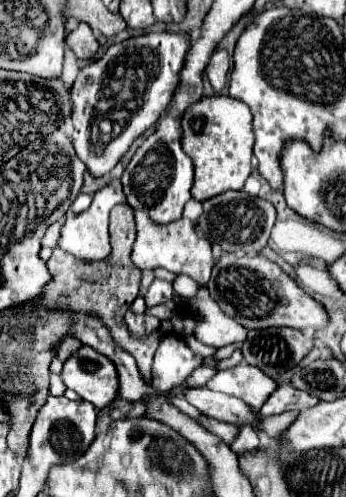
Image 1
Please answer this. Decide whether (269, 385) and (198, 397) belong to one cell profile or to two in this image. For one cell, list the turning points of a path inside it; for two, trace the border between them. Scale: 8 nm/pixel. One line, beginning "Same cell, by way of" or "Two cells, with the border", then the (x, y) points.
Two cells, with the border (206, 385), (210, 390), (240, 398), (240, 400), (248, 404), (255, 415), (259, 414)

